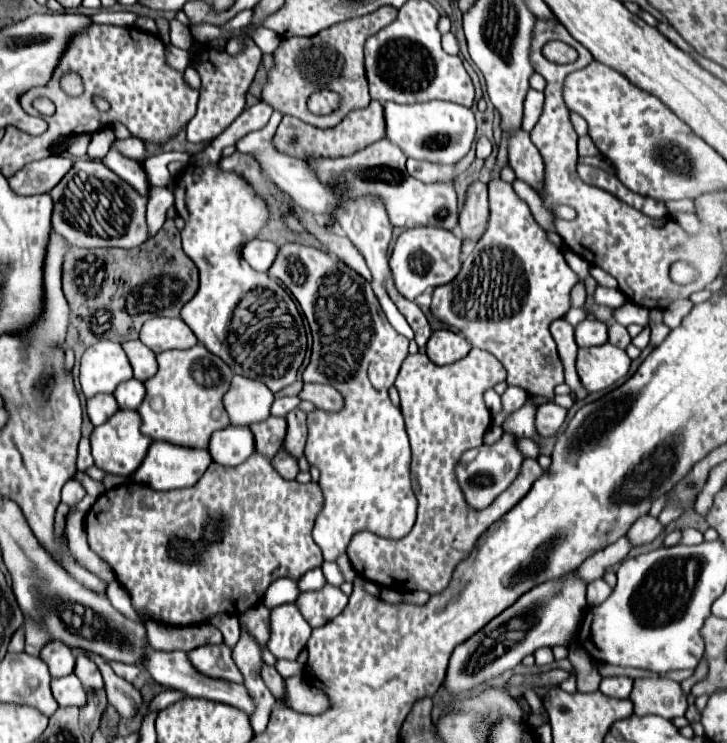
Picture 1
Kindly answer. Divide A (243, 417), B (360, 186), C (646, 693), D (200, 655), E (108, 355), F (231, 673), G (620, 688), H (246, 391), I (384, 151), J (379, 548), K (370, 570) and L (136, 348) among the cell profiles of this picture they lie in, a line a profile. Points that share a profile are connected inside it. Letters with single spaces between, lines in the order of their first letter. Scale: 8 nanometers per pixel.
A H
B I
C
D F
E
G
J K
L

